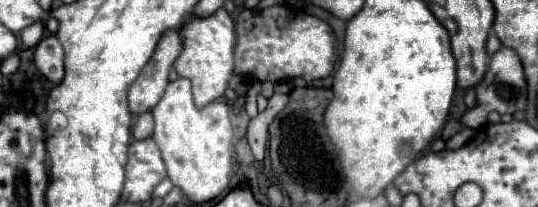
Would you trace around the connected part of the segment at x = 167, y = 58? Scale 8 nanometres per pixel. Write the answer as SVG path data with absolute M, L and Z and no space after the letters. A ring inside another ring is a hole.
M169 31L169 35L161 39L157 51L153 53L149 63L143 67L143 71L129 89L127 97L133 115L143 115L147 111L153 111L153 107L159 103L169 81L169 71L179 53L181 53L179 31Z

